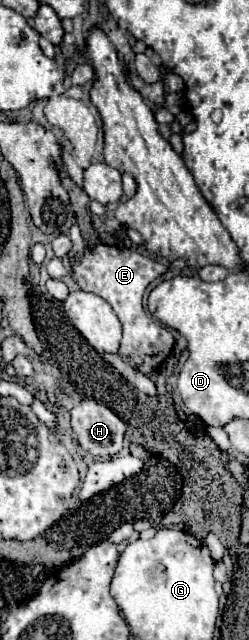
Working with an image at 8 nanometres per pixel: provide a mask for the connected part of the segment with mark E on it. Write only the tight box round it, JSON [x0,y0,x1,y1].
[72,244,174,374]

